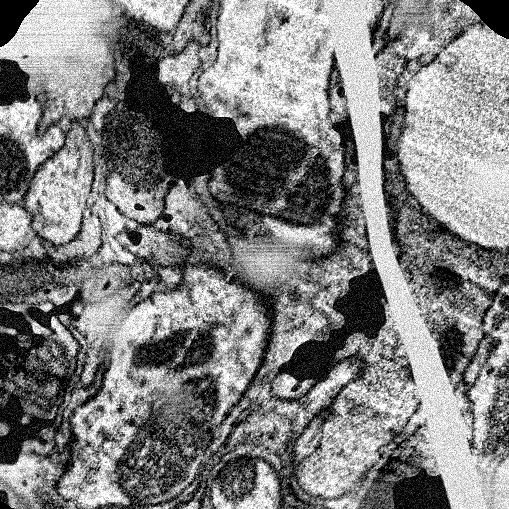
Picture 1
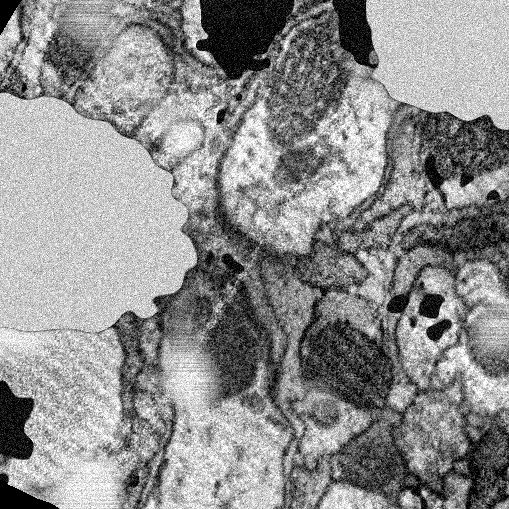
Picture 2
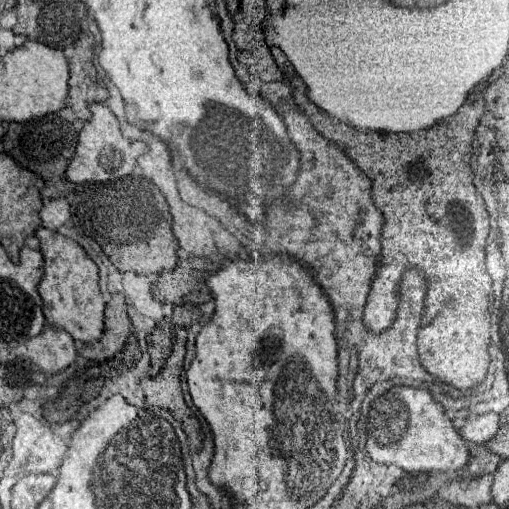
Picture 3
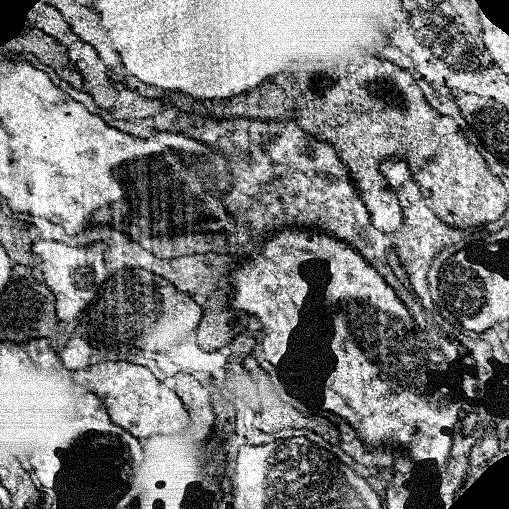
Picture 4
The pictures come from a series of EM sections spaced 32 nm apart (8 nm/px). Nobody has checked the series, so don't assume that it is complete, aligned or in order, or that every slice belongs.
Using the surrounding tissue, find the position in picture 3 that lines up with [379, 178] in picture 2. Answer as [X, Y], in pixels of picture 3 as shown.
[191, 386]

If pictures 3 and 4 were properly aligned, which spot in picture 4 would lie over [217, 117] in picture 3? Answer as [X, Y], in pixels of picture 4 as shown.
[136, 175]

